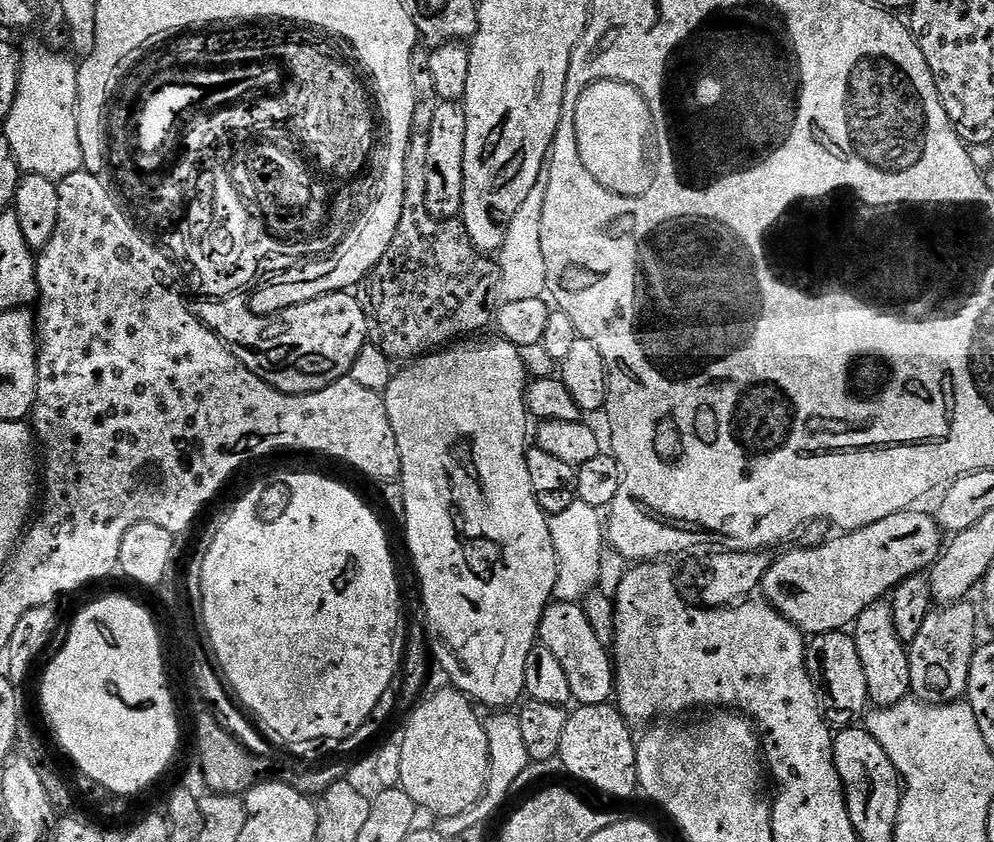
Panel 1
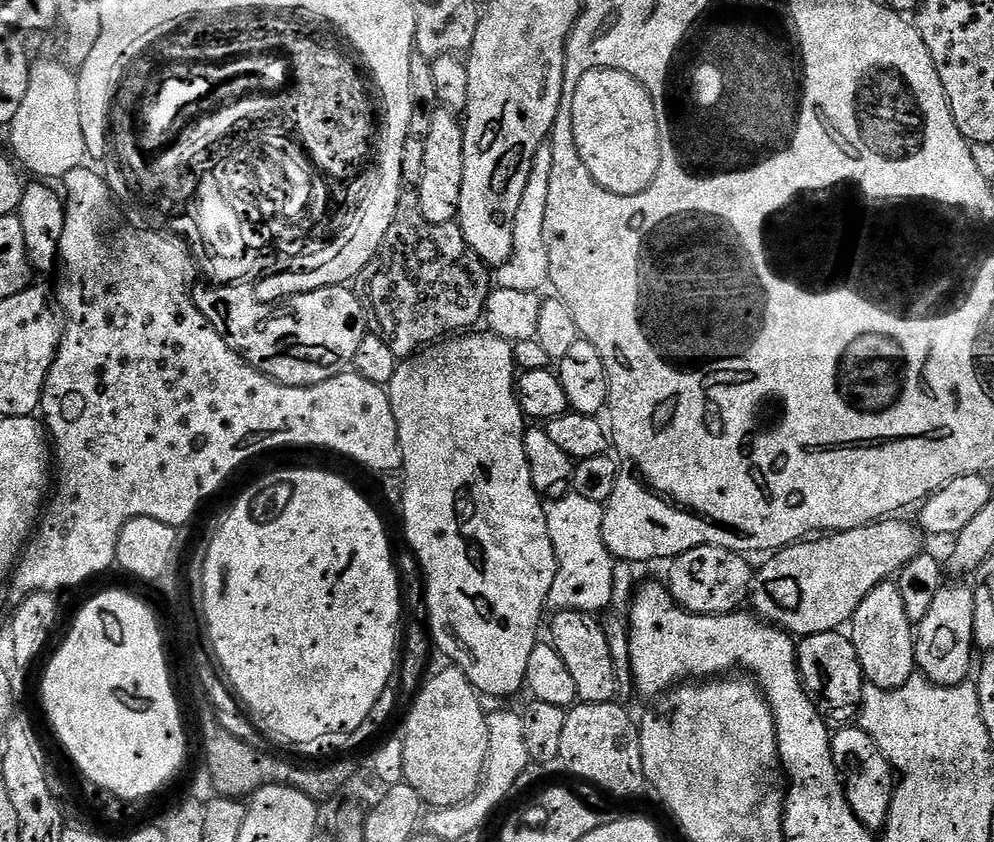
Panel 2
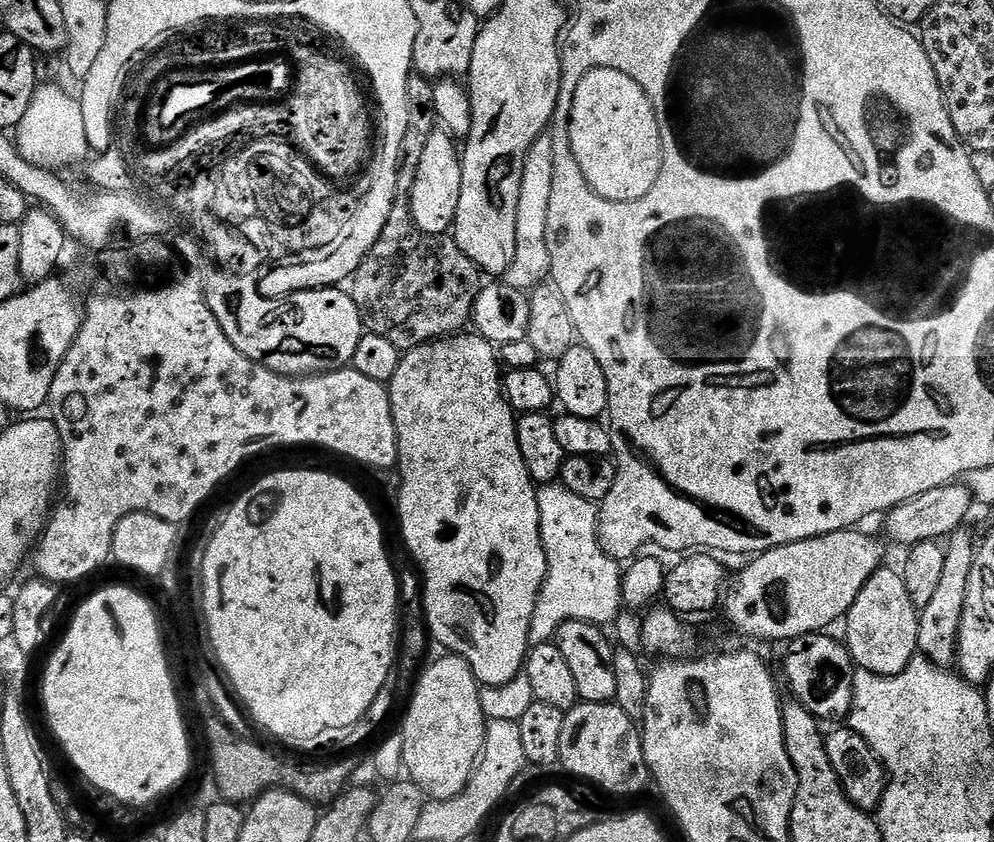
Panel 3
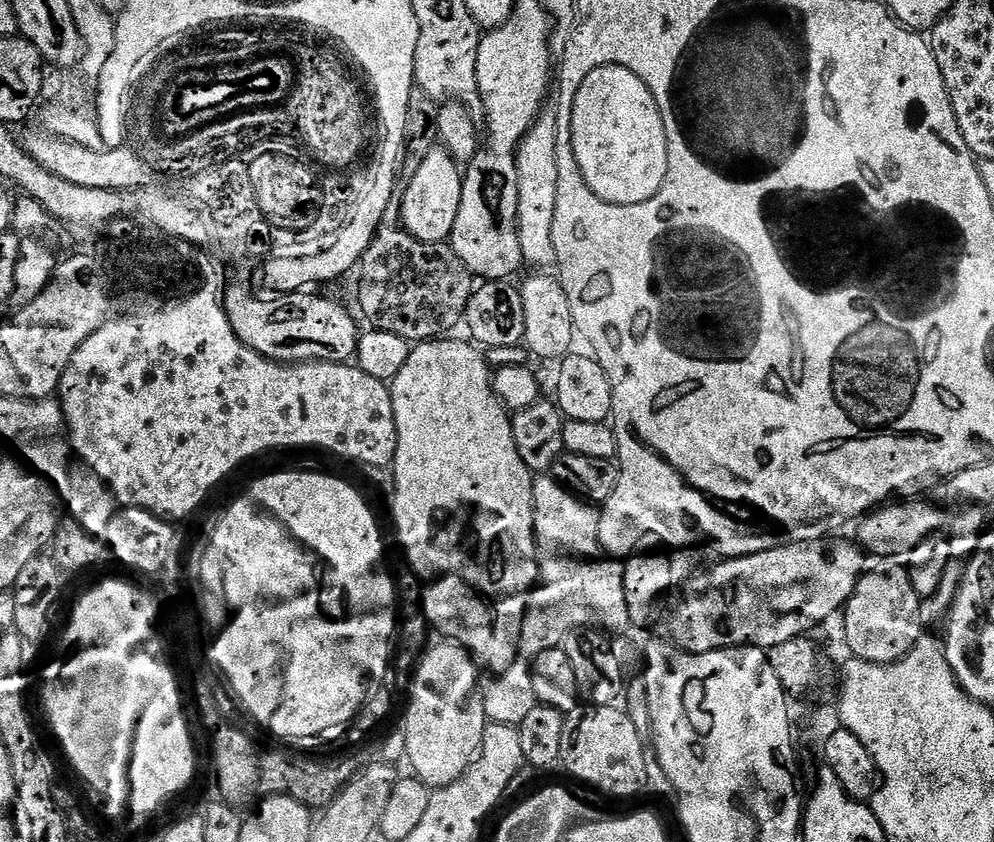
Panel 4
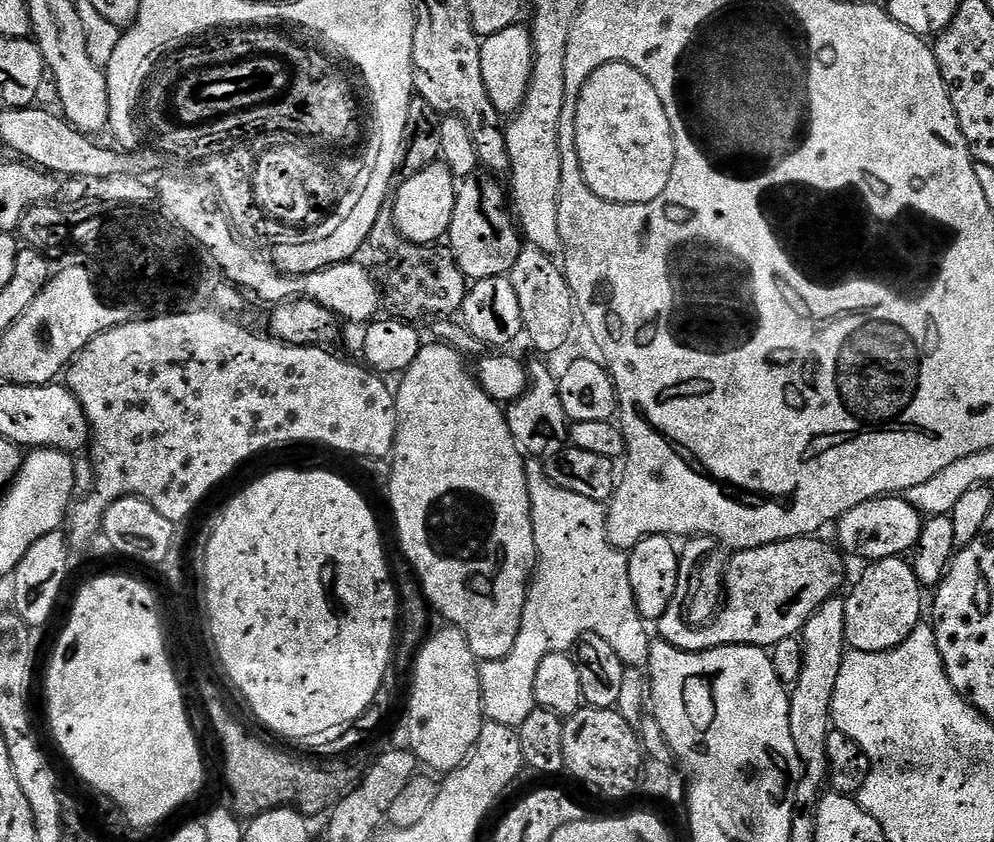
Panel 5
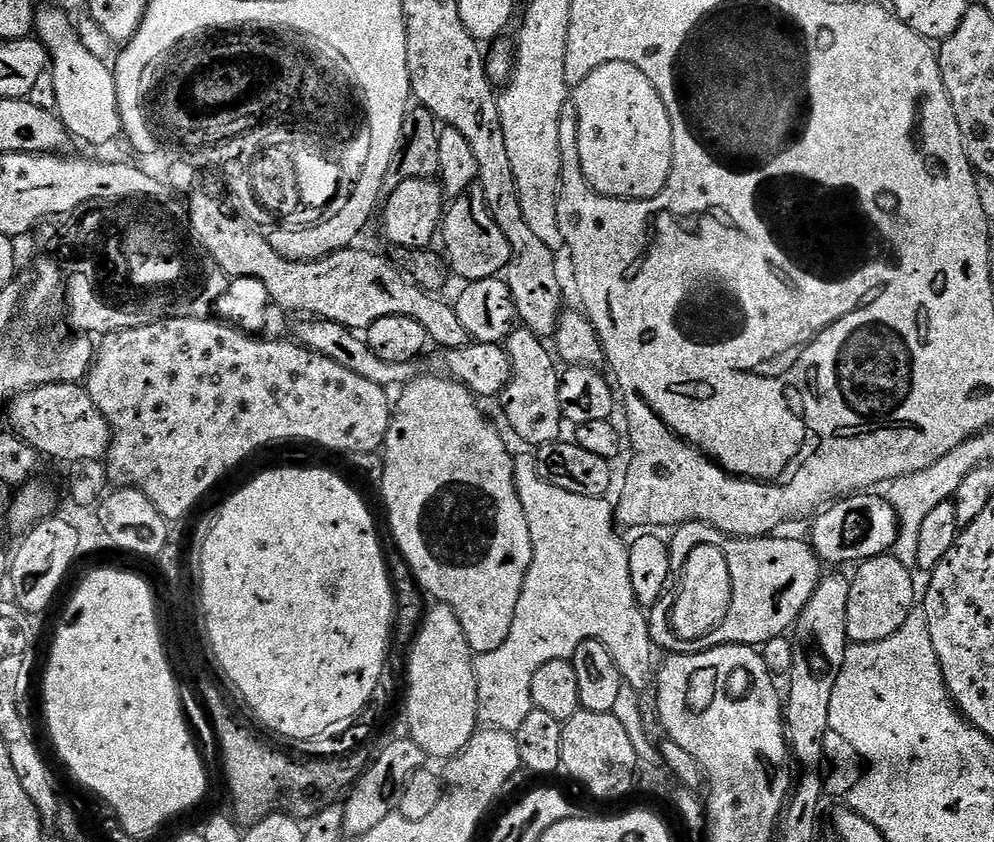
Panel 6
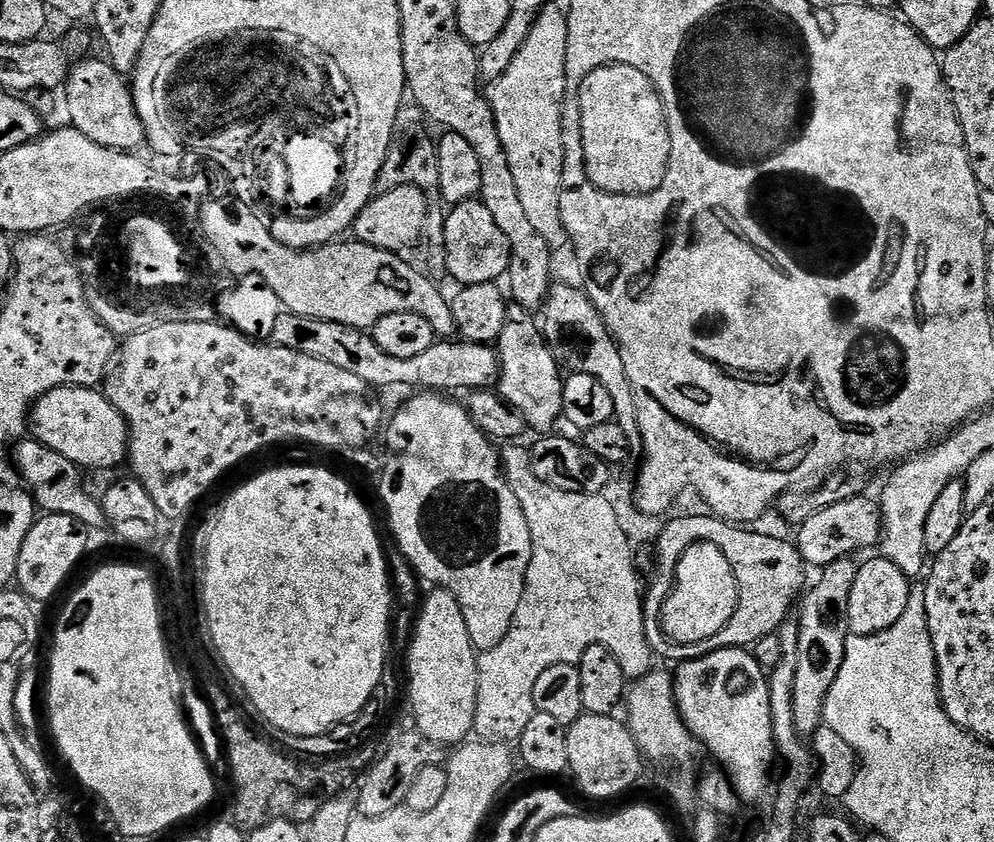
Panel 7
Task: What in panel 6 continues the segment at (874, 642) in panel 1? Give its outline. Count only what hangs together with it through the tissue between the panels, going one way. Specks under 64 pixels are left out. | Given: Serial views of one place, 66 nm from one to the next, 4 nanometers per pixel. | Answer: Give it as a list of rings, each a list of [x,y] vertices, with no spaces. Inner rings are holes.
[[[885,554],[861,560],[855,572],[856,576],[851,577],[850,602],[846,605],[846,634],[854,644],[882,642],[882,638],[890,638],[894,630],[899,630],[917,607],[918,588],[916,592],[913,569],[902,566],[896,556]]]

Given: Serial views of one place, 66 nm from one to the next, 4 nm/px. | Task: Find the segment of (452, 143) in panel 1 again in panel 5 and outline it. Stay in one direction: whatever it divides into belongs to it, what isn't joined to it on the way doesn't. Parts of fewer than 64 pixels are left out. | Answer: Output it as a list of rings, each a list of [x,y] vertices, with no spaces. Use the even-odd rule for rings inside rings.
[[[435,162],[418,170],[412,177],[404,178],[391,197],[392,221],[406,238],[415,244],[439,245],[447,237],[450,222],[454,218],[456,205],[457,177],[443,162]]]

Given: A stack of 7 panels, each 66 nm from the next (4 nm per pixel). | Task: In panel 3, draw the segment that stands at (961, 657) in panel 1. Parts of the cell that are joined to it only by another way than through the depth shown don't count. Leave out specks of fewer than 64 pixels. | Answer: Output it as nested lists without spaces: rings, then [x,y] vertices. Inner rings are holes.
[[[961,526],[946,540],[946,566],[942,566],[942,578],[929,604],[919,609],[920,625],[918,626],[918,652],[932,664],[948,670],[956,663],[956,643],[962,606],[966,602],[966,586],[970,578],[972,563],[976,557],[977,545],[972,544],[972,536],[967,527]]]

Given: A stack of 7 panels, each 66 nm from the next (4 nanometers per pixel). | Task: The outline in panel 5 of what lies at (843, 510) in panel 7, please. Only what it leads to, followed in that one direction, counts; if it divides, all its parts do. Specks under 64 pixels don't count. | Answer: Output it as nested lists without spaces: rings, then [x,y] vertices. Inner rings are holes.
[[[903,495],[879,496],[876,500],[862,502],[862,506],[854,506],[854,510],[840,517],[835,525],[840,539],[838,548],[841,553],[849,552],[863,562],[903,557],[915,549],[923,525],[921,512]]]

